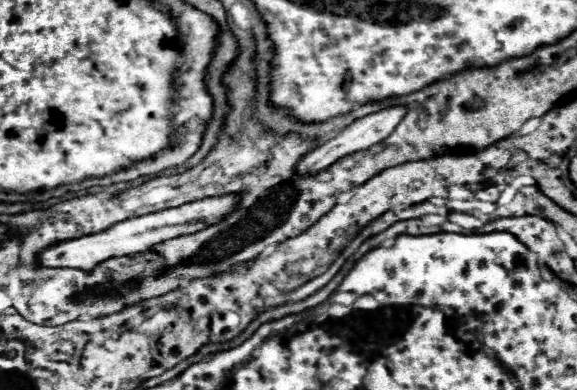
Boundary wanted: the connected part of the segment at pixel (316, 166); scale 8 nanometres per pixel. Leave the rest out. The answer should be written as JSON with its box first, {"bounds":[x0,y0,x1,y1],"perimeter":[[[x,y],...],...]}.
{"bounds":[296,106,406,176],"perimeter":[[[394,106],[394,108],[386,108],[386,110],[382,110],[382,112],[368,114],[368,116],[360,118],[360,120],[356,120],[352,126],[348,126],[346,130],[342,130],[340,134],[336,134],[332,140],[322,142],[322,144],[318,144],[314,150],[310,150],[310,152],[298,162],[296,174],[298,174],[298,176],[308,176],[308,174],[316,176],[316,174],[328,170],[336,160],[340,160],[340,158],[344,158],[344,156],[348,156],[348,154],[366,150],[366,148],[370,148],[370,146],[382,142],[384,138],[388,138],[388,136],[392,134],[392,130],[398,126],[398,122],[402,120],[404,114],[406,114],[406,108]]]}

